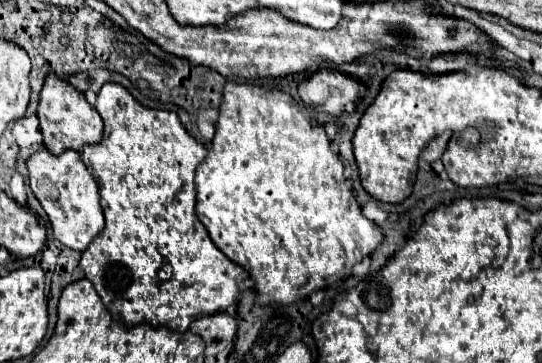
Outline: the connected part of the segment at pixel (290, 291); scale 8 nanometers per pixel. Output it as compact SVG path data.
M236 82L226 84L220 118L216 122L216 136L212 140L212 146L210 146L206 158L198 166L194 182L196 182L196 192L198 192L196 194L196 214L198 214L200 222L206 226L212 242L220 248L220 252L224 252L232 262L240 264L250 274L250 278L254 282L258 304L296 304L300 300L306 300L314 292L324 290L330 284L348 278L352 274L354 264L358 264L362 258L370 256L374 252L374 248L382 242L382 230L362 216L360 204L356 202L352 190L346 186L344 166L340 162L340 156L336 152L332 152L330 140L328 140L322 124L318 124L314 118L310 118L290 94L280 92L280 90L266 90L266 88L260 88L254 84L236 84Z

